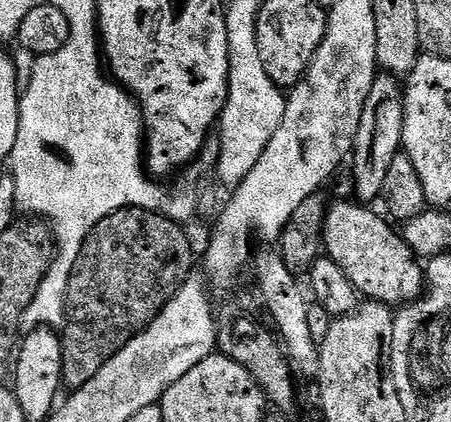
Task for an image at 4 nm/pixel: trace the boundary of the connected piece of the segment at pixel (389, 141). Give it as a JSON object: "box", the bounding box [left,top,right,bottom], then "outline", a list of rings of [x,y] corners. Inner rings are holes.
{"box":[348,71,406,205],"outline":[[[379,71],[372,82],[372,90],[368,90],[368,99],[364,102],[364,114],[360,114],[360,126],[356,130],[354,150],[348,160],[350,172],[354,175],[354,192],[363,205],[373,205],[379,199],[384,190],[384,181],[391,163],[396,154],[403,151],[402,135],[404,134],[404,110],[406,109],[406,90],[403,81],[393,72]]]}

